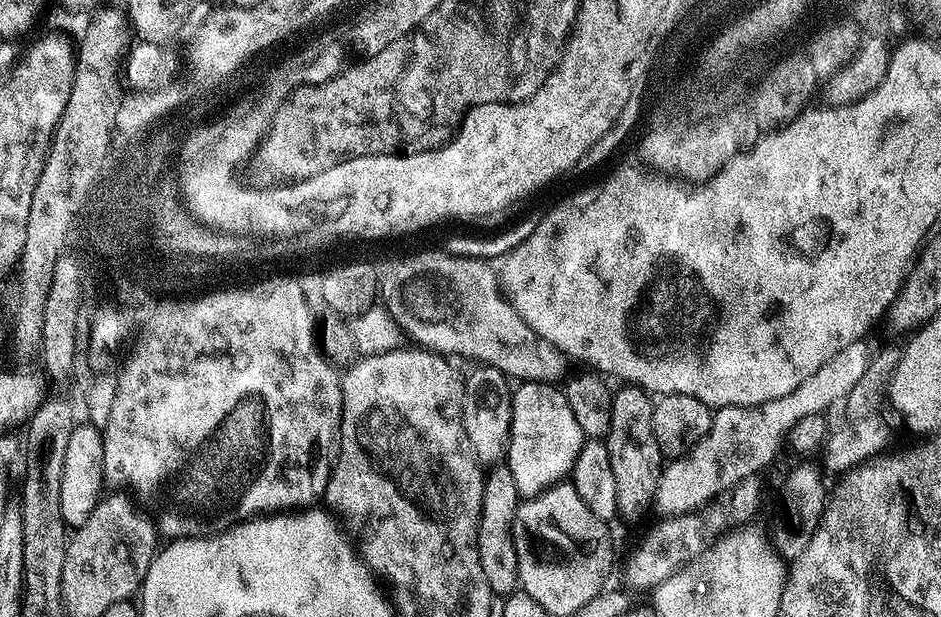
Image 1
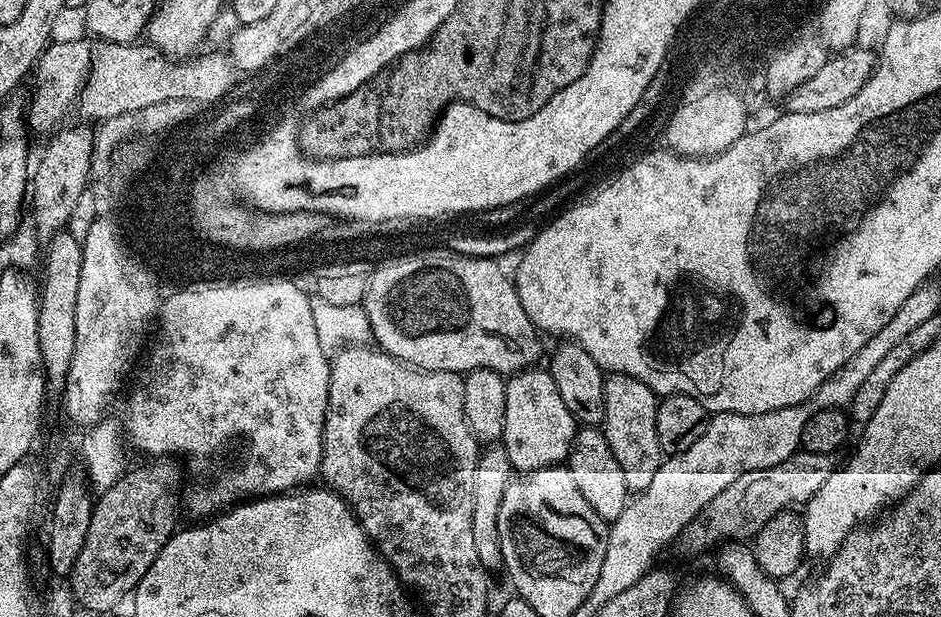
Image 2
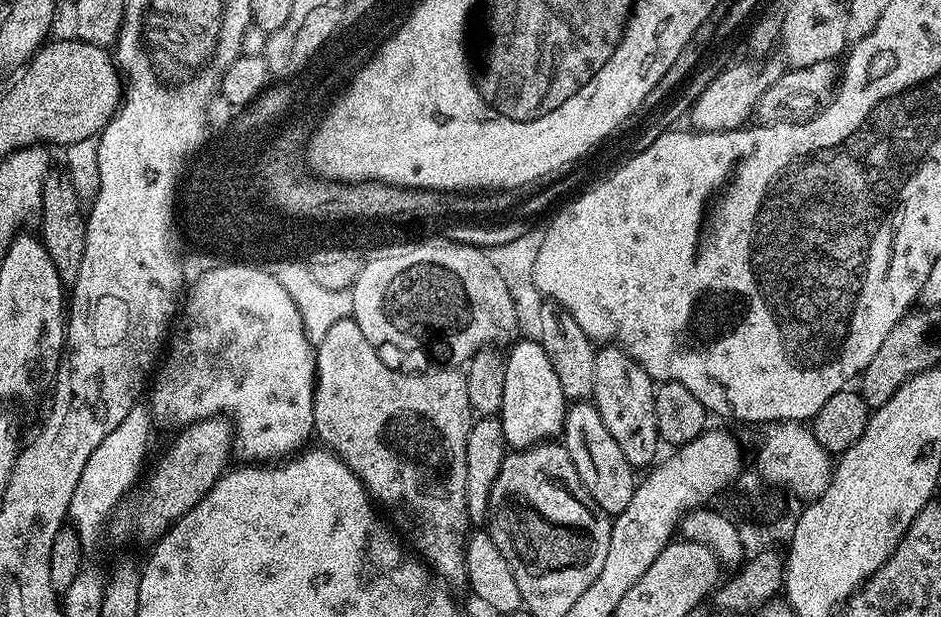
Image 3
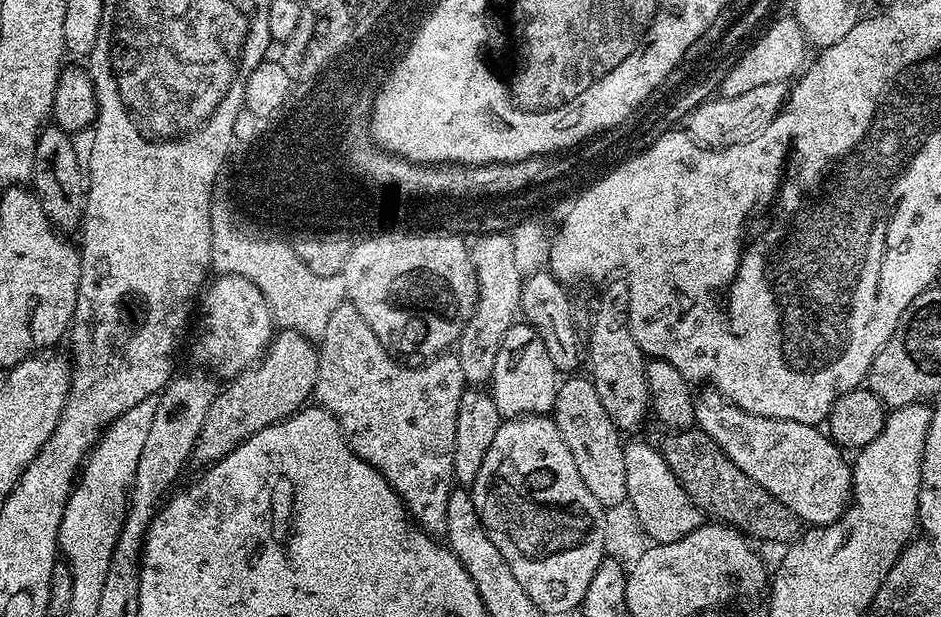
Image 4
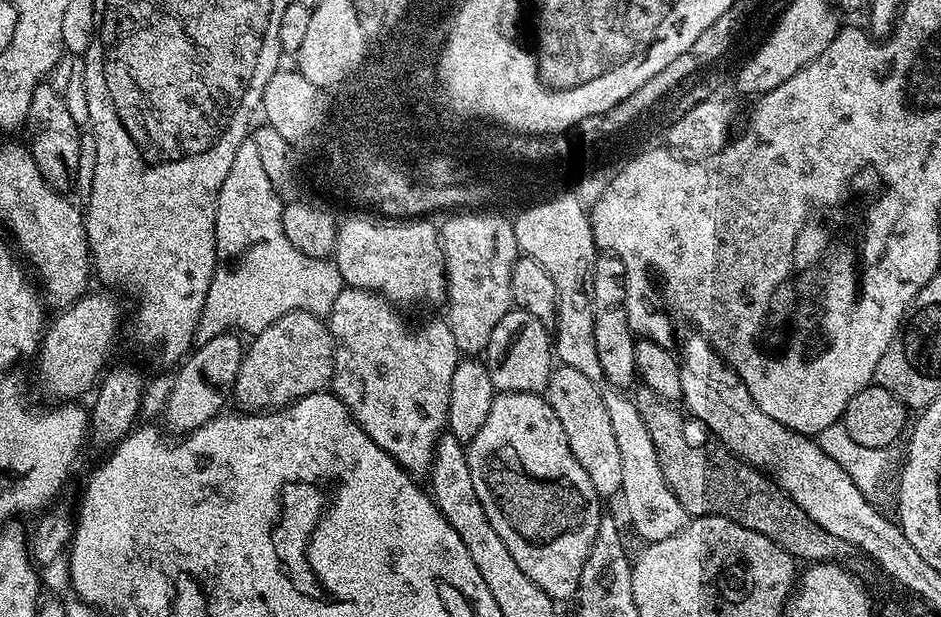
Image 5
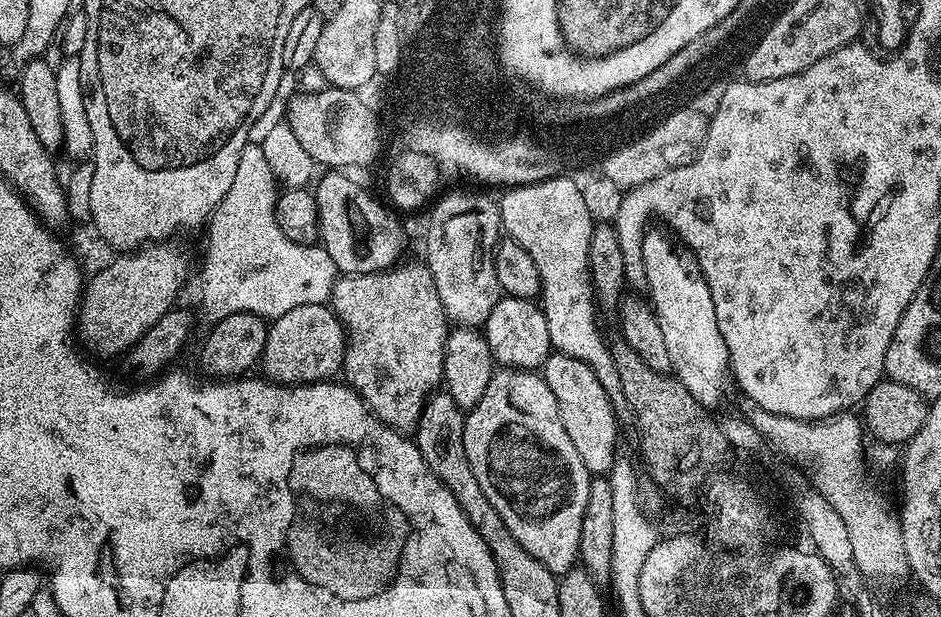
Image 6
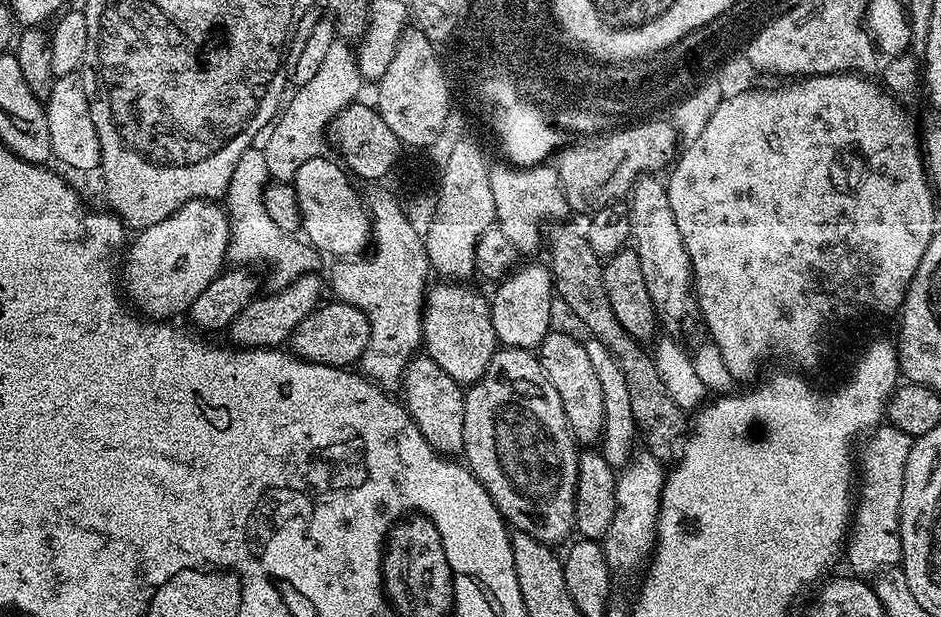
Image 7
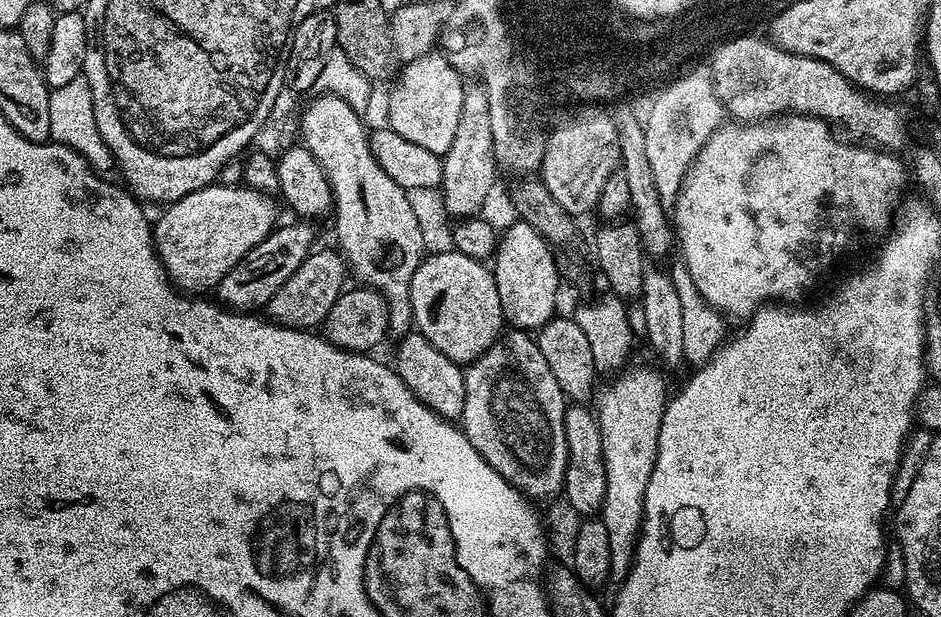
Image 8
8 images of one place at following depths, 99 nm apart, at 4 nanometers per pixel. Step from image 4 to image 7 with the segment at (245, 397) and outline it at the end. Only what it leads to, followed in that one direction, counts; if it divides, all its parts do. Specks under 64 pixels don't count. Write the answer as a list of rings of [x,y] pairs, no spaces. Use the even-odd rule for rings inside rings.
[[[339,302],[321,303],[292,331],[290,348],[295,355],[309,364],[325,364],[335,368],[348,368],[359,361],[370,342],[370,322],[358,306]]]

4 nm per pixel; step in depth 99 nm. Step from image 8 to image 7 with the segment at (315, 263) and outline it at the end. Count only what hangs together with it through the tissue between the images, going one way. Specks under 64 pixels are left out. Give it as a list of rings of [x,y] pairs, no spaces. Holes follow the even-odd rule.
[[[311,274],[300,276],[298,279],[290,282],[284,287],[275,289],[276,296],[257,295],[234,318],[234,322],[226,330],[226,336],[229,336],[233,345],[241,348],[280,348],[284,343],[291,341],[292,331],[306,318],[315,308],[319,308],[322,303],[320,295],[326,292],[326,284],[318,278],[319,275]]]

